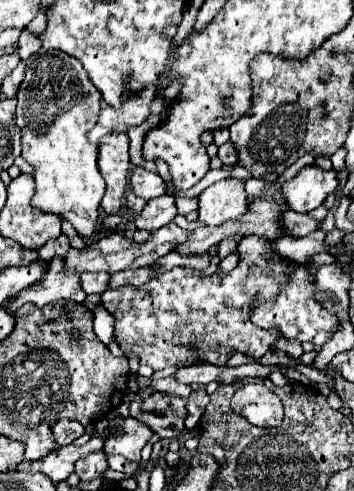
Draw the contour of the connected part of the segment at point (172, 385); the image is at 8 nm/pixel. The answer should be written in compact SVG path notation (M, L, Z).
M176 377L156 379L156 381L152 381L152 387L154 387L156 391L168 393L168 395L178 395L178 397L188 397L188 395L190 395L190 391L192 391L192 387L190 387L190 385L176 381Z

